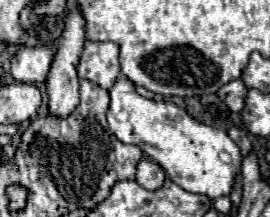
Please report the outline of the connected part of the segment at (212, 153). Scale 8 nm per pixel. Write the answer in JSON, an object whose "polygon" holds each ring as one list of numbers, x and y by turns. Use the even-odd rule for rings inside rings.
{"polygon":[[126,78,116,80,116,84,110,88,110,106,106,118,112,134,122,144,138,146,148,158,156,160,166,170,172,182,184,190,204,194,210,200,230,194,234,176,240,172,242,156,240,148,224,130,202,124,174,102,156,102,140,96,134,84]]}

